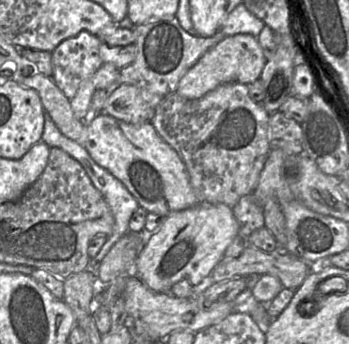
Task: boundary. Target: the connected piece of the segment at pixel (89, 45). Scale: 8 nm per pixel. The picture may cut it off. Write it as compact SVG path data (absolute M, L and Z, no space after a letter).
M86 30L63 40L52 52L55 84L71 100L82 82L102 65L100 39Z

